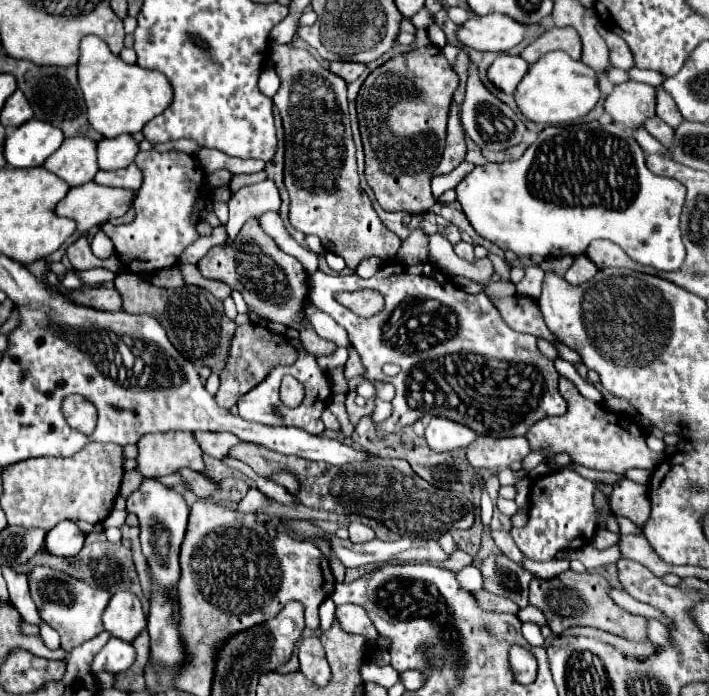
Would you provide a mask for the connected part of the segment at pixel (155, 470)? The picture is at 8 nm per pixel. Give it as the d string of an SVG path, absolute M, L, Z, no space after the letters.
M168 431L168 433L146 433L138 441L136 471L144 477L160 477L182 467L204 471L202 449L198 447L192 433Z

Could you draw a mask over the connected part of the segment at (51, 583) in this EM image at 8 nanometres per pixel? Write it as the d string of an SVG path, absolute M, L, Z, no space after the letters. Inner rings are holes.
M42 565L34 567L28 577L30 577L30 593L32 593L32 599L36 601L40 617L60 633L64 651L74 649L76 645L82 645L84 641L104 631L100 615L110 601L110 593L106 589L90 587L84 581L78 581L74 577L68 577L62 571L54 571Z

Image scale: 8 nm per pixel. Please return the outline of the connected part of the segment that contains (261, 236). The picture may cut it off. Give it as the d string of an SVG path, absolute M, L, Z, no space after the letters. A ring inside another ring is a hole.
M256 219L248 221L238 233L238 237L230 245L216 245L212 247L200 261L198 267L204 277L208 279L220 279L228 283L232 289L240 291L248 307L252 307L258 315L268 317L272 321L278 321L286 327L294 327L300 331L300 341L304 349L312 355L328 355L336 349L334 343L322 339L316 335L312 327L302 327L300 321L304 315L298 315L298 309L302 307L302 301L308 295L308 275L298 259L292 255L286 255L278 249L272 237L268 237Z

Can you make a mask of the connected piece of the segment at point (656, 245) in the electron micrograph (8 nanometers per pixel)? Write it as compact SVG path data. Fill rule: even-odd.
M594 121L546 127L520 159L476 167L458 183L456 193L462 211L476 233L500 249L514 251L522 259L530 259L532 255L578 255L584 253L594 239L610 239L620 245L632 261L650 265L658 271L680 269L686 257L680 237L680 213L686 197L684 185L676 179L658 177L646 169L644 151L636 139L614 123L600 125Z

